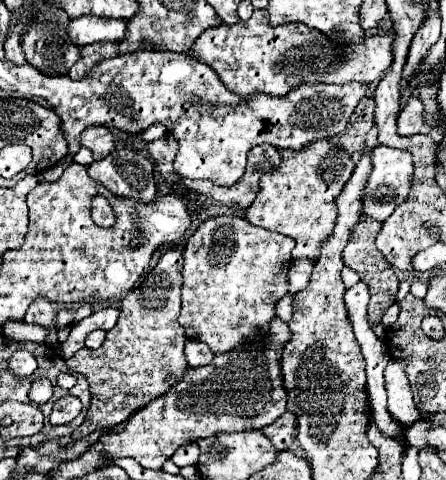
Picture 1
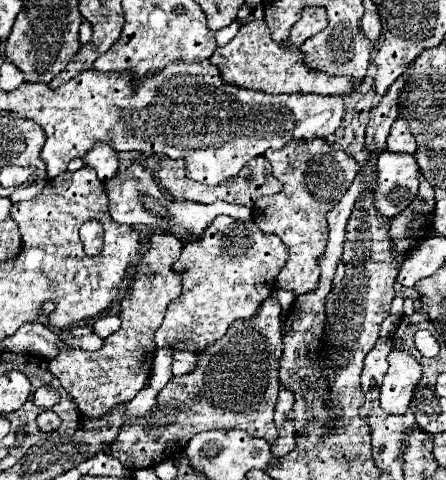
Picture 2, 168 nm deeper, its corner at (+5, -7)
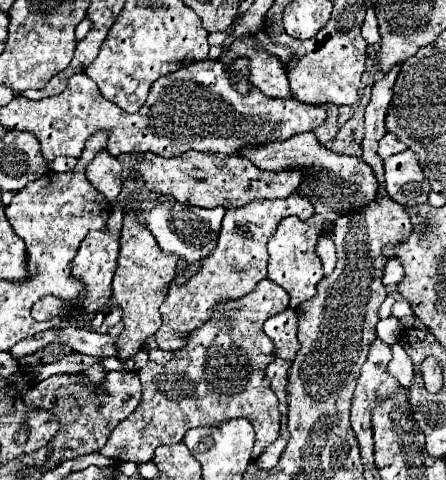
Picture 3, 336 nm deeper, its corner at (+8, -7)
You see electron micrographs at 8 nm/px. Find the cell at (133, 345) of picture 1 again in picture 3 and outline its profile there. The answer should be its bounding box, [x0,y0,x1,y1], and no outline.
[112,214,178,364]

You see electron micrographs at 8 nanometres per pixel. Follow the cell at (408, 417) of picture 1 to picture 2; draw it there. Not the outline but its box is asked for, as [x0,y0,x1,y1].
[381,350,421,414]

